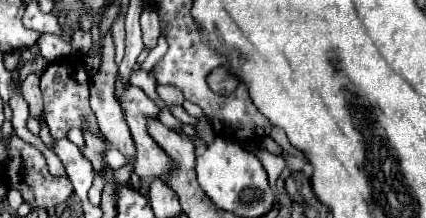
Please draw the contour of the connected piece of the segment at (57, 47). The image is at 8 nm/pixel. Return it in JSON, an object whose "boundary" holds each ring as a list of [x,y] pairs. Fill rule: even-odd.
{"boundary":[[[41,35],[37,41],[39,53],[49,61],[59,61],[71,53],[71,43],[67,37],[57,37],[57,35]]]}

